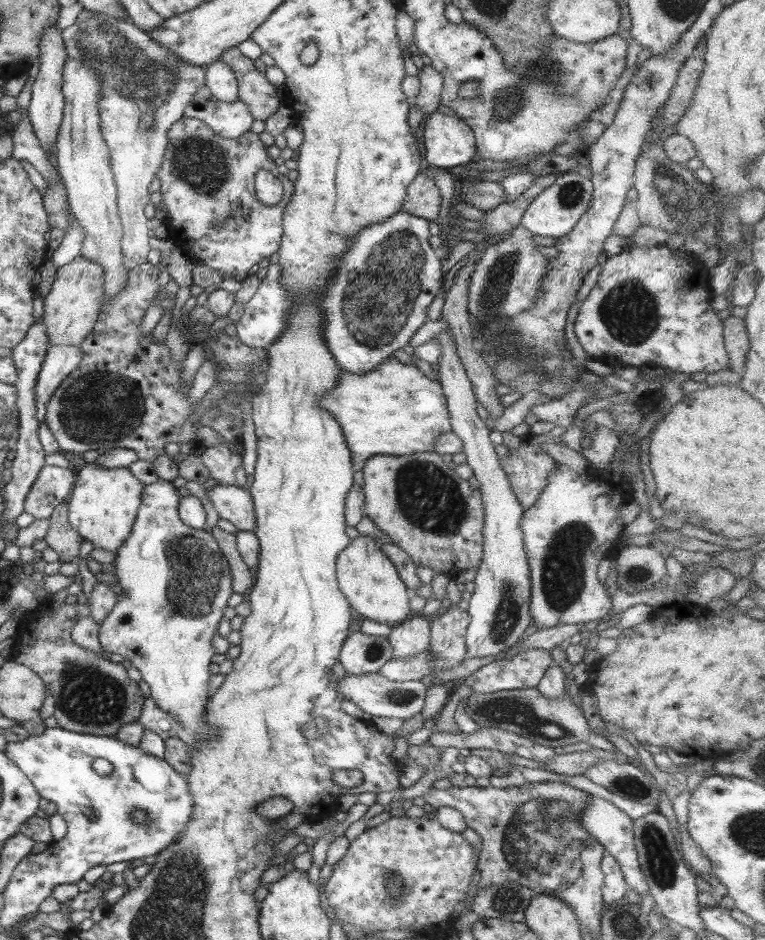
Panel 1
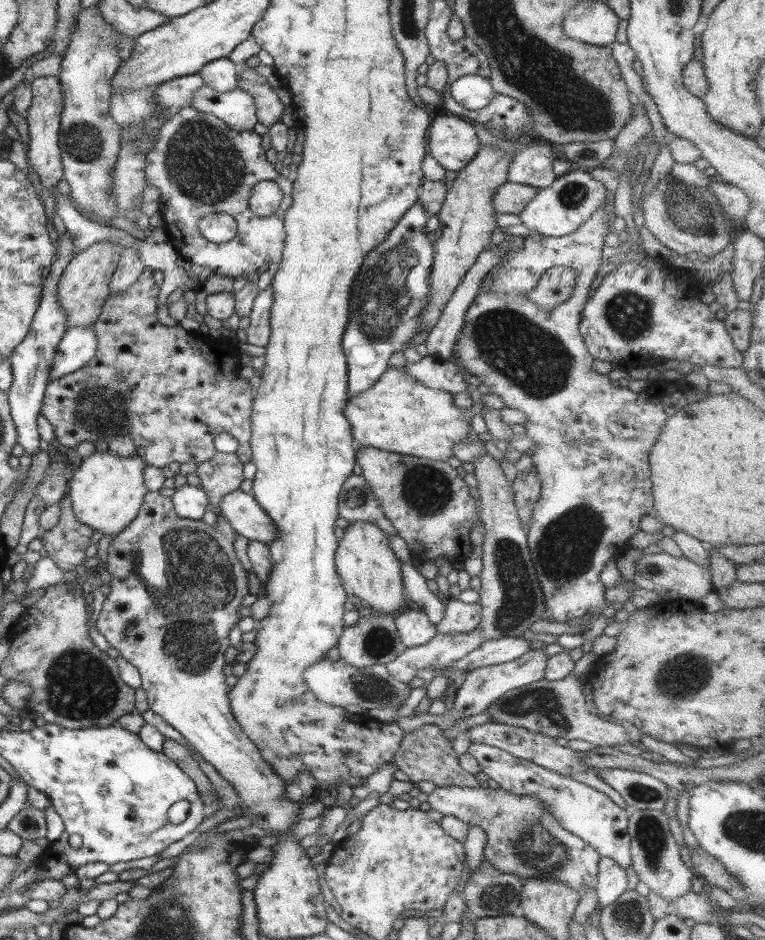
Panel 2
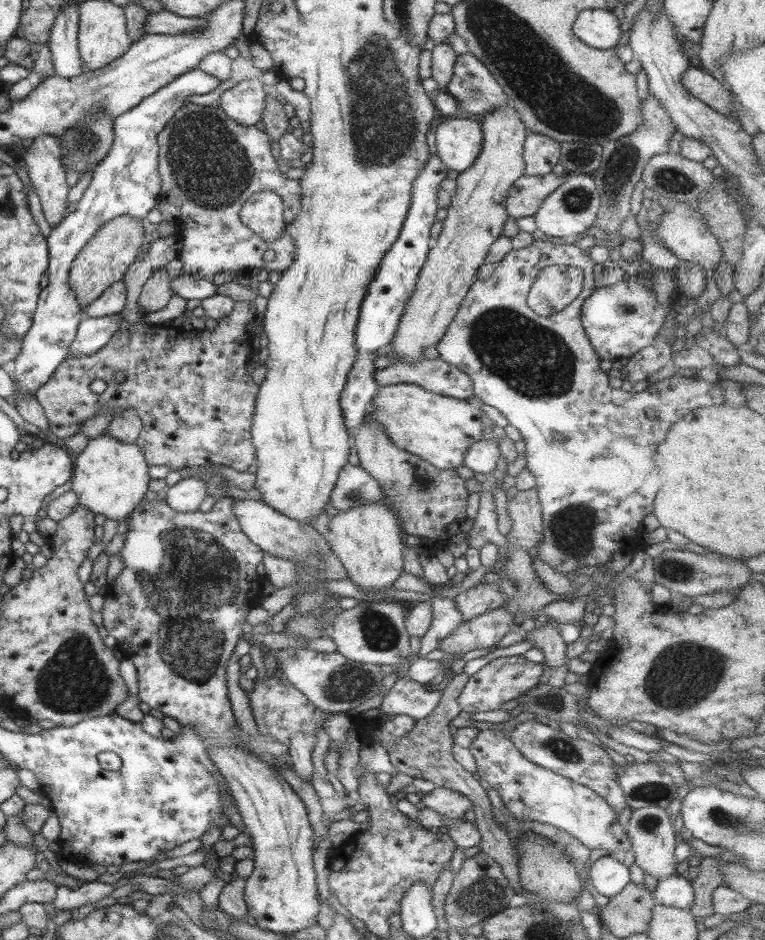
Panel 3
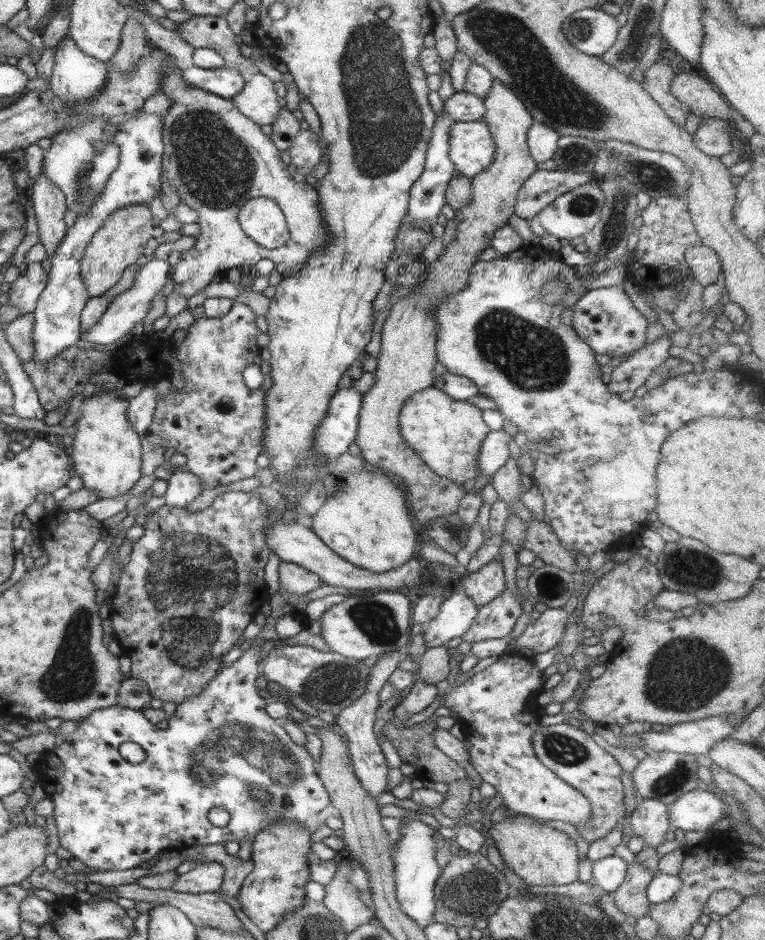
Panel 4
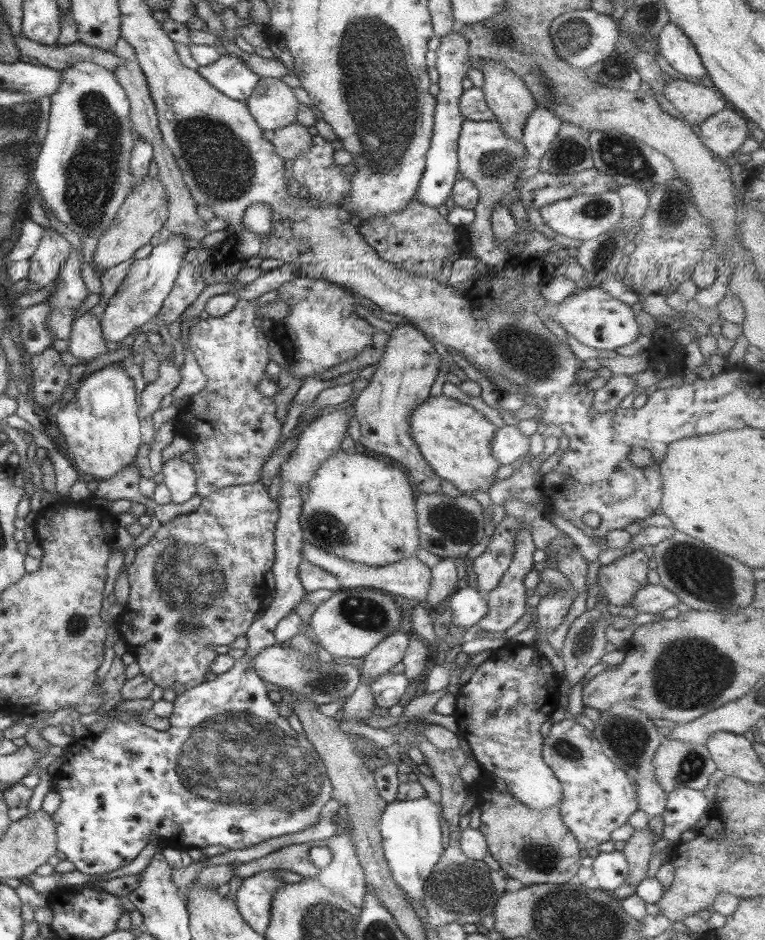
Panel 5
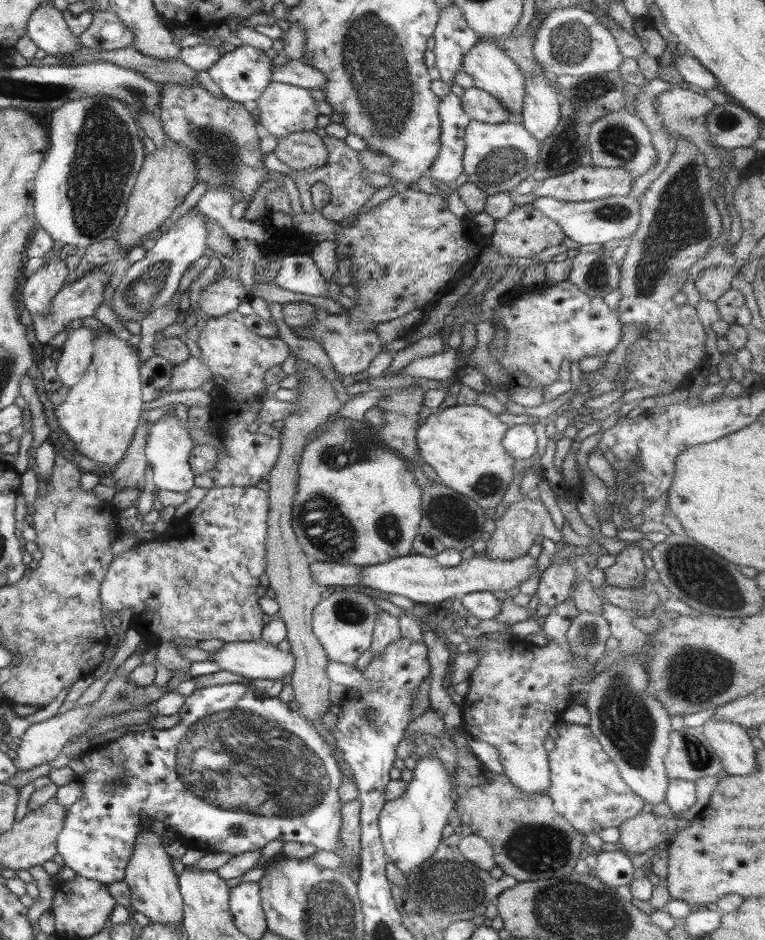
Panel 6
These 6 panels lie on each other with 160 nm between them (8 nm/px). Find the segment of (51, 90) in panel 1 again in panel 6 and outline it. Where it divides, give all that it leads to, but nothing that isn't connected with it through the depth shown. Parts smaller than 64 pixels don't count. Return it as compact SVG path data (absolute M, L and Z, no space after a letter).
M51 249L43 256L46 263L36 270L31 276L24 279L21 296L23 306L30 315L47 314L51 299L65 284L67 275L65 258L58 258L58 251Z

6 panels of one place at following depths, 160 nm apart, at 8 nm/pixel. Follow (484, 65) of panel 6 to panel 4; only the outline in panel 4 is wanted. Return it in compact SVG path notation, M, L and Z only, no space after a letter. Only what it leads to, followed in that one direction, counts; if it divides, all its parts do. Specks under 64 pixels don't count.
M495 80L482 101L486 106L483 122L496 146L493 163L483 173L470 179L471 199L465 207L455 211L452 219L455 237L446 249L441 250L436 261L428 264L424 281L411 291L409 297L389 306L389 315L383 321L380 332L380 351L372 372L374 381L371 388L362 394L358 412L354 442L359 447L359 455L367 467L383 472L405 492L409 512L419 533L424 532L432 518L455 513L465 491L461 484L437 476L403 442L399 434L400 409L412 394L432 386L433 366L437 362L436 322L432 316L435 306L463 288L471 263L477 261L477 253L489 247L494 232L508 224L509 216L513 215L517 191L537 170L526 143L528 128L534 121L526 106L508 86Z

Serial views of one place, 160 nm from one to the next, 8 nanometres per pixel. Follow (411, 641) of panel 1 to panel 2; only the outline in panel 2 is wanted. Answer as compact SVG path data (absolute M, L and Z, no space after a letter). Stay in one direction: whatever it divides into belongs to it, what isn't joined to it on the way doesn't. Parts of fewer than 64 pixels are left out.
M416 607L397 615L394 620L399 640L405 648L426 644L437 633L428 616Z

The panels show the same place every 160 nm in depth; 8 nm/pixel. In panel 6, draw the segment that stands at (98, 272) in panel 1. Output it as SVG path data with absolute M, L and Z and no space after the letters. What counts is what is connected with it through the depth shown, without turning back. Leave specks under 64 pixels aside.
M167 140L165 145L156 148L143 159L136 182L127 199L126 213L113 236L127 252L129 248L141 244L149 232L162 226L171 212L179 206L195 185L195 162L191 152Z

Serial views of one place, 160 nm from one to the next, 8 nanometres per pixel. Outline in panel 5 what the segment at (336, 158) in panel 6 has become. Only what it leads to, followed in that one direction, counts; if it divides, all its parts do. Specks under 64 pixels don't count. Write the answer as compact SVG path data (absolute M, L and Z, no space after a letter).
M313 135L312 145L291 164L289 175L299 187L307 190L309 199L319 203L319 207L339 206L343 195L349 193L347 178L333 162L333 151L330 142Z

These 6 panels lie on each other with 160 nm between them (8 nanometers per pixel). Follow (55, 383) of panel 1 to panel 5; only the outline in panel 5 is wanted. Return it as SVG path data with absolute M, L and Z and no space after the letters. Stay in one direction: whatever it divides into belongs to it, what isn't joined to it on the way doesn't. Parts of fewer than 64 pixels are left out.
M169 235L167 240L153 246L149 255L141 260L135 259L126 269L126 275L109 300L100 316L102 336L108 345L115 345L139 327L150 327L151 320L160 310L165 298L169 295L174 280L183 264L186 236Z

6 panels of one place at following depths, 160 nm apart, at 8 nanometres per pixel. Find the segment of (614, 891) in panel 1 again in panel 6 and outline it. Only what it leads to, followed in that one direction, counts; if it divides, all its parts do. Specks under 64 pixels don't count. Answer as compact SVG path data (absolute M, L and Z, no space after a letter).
M619 850L600 851L590 873L607 886L628 885L635 878L636 870L631 865L630 856Z

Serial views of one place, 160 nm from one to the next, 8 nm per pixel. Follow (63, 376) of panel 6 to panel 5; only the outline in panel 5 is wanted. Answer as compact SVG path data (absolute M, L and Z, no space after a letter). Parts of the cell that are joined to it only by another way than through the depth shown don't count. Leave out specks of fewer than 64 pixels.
M83 313L71 323L71 328L66 338L66 352L77 358L78 364L85 366L99 354L105 354L110 345L105 342L98 321L100 317Z

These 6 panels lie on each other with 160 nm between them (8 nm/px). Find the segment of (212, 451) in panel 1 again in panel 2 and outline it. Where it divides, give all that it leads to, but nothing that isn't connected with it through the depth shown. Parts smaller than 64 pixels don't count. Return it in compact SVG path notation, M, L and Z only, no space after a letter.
M216 452L209 460L196 463L194 473L199 478L199 487L206 494L208 504L218 506L221 498L238 489L244 479L242 463L234 453Z

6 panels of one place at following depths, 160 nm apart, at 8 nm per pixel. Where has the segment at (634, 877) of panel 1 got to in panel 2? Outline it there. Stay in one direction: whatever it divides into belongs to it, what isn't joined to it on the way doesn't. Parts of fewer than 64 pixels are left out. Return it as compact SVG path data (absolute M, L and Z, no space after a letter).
M470 742L466 752L477 761L479 771L485 774L488 779L497 783L499 789L515 796L532 796L536 798L563 830L579 837L585 844L592 846L600 857L610 858L624 869L631 864L630 838L626 831L628 810L623 810L615 805L607 795L597 792L597 790L593 790L593 788L589 788L585 784L575 782L570 777L547 771L528 760L515 758L508 752L494 746Z

